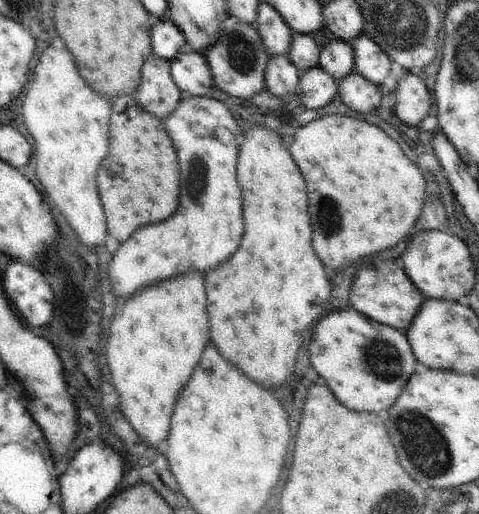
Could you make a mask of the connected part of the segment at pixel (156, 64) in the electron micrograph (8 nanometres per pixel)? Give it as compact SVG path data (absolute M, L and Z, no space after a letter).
M150 55L141 68L135 96L144 111L165 120L174 113L182 95L171 75L171 62Z

